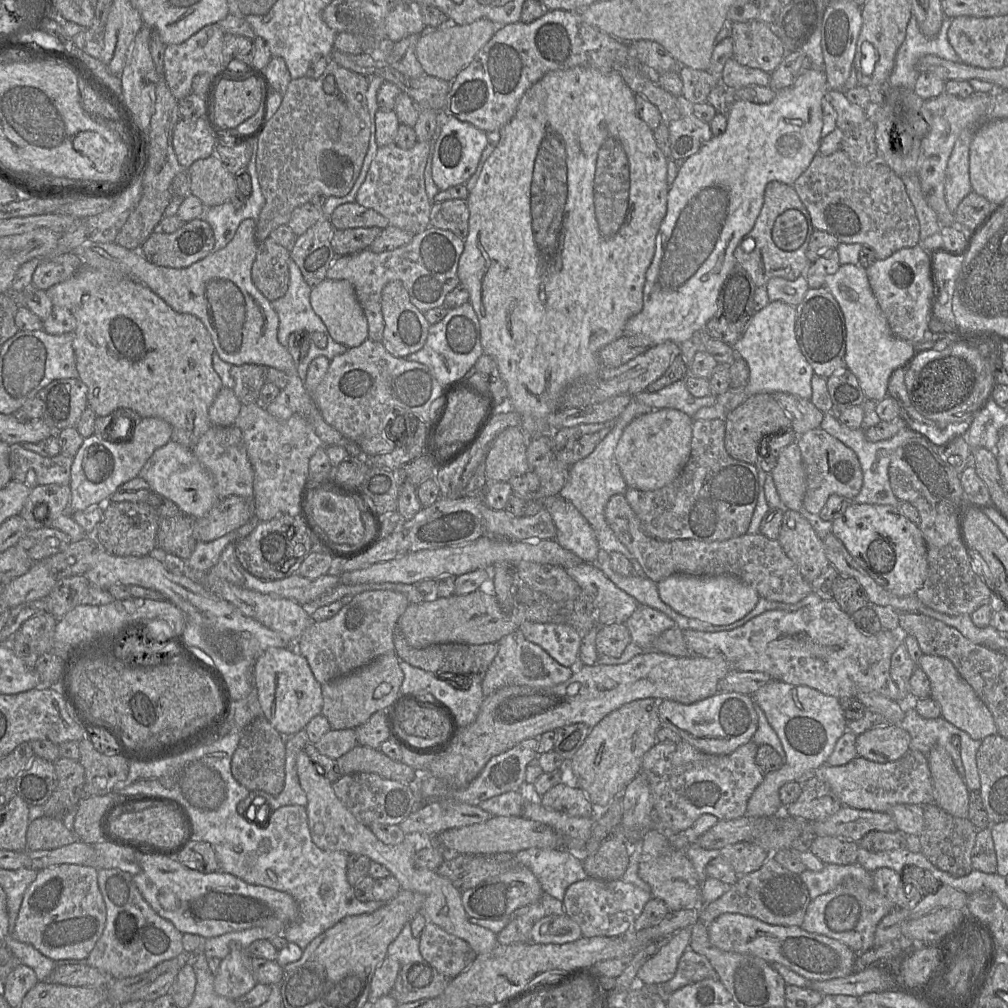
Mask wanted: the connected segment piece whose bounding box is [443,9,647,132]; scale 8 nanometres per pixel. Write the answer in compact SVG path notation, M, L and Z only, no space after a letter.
M549 10L531 23L518 21L498 26L498 30L479 50L471 63L450 82L443 111L447 116L470 123L485 132L500 131L515 115L525 92L545 74L577 66L591 67L602 72L619 72L622 67L647 70L634 55L629 43L622 42L586 22L579 12Z

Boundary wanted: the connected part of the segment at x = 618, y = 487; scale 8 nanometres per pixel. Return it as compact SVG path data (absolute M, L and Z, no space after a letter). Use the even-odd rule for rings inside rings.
M632 398L629 405L616 419L617 421L614 428L595 447L593 452L570 467L569 478L559 493L562 498L570 501L587 519L594 530L601 552L606 552L608 554L611 552L622 553L631 561L633 575L637 576L644 576L643 569L641 568L639 562L635 559L627 547L617 538L611 527L608 525L605 519L605 508L612 496L625 494L628 488L615 459L615 449L619 439L621 438L626 426L633 419L652 411L653 408Z

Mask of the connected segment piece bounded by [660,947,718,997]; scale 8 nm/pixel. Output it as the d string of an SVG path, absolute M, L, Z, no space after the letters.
M689 947L681 956L674 977L660 985L663 993L668 997L669 994L686 985L708 978L718 978L716 971L706 957L697 954Z

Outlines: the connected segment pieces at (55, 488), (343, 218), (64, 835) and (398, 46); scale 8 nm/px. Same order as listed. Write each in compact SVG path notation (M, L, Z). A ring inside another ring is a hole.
M36 485L30 491L27 501L31 506L44 502L48 505L48 514L43 521L43 527L51 527L54 519L61 514L69 513L70 486L69 485Z
M356 202L339 205L329 216L329 220L333 227L339 230L369 227L383 230L390 225L386 217Z
M41 816L29 822L26 832L27 850L52 850L76 842L74 831L65 827L62 820Z
M412 34L393 44L387 63L409 77L420 77L425 73L416 56L416 44L421 35Z

